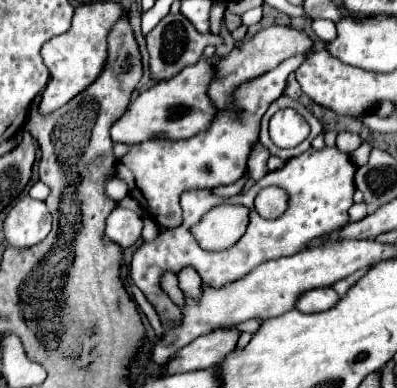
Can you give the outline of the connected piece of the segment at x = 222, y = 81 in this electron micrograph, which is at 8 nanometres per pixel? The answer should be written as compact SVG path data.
M269 26L263 28L261 32L257 32L253 38L245 40L243 44L235 46L227 56L223 56L215 68L213 68L213 78L209 82L209 98L213 100L215 108L229 108L231 104L231 94L233 90L243 84L245 80L257 78L269 70L273 70L277 64L281 64L283 60L287 60L293 54L305 52L307 48L311 48L313 42L309 40L309 36L301 30L301 28L291 28L291 26Z

